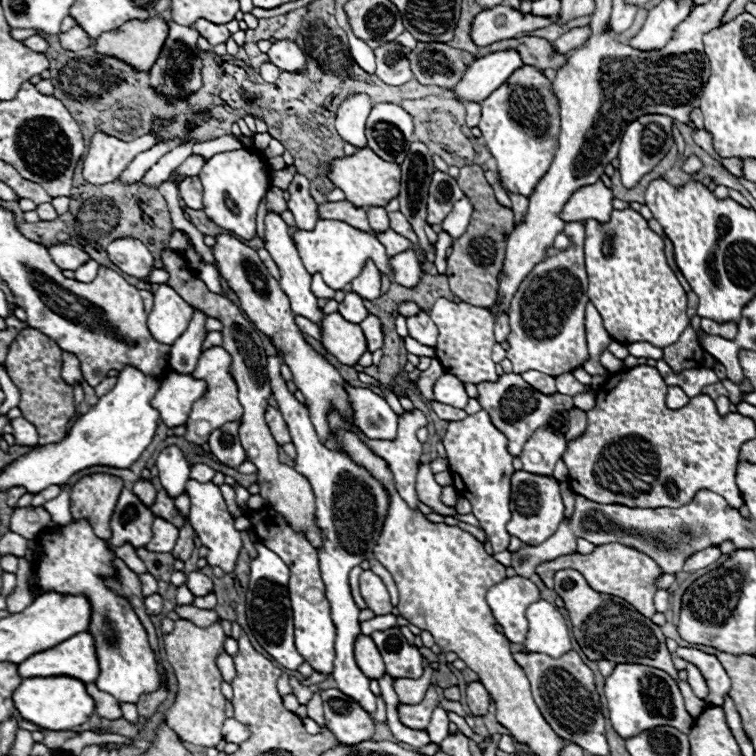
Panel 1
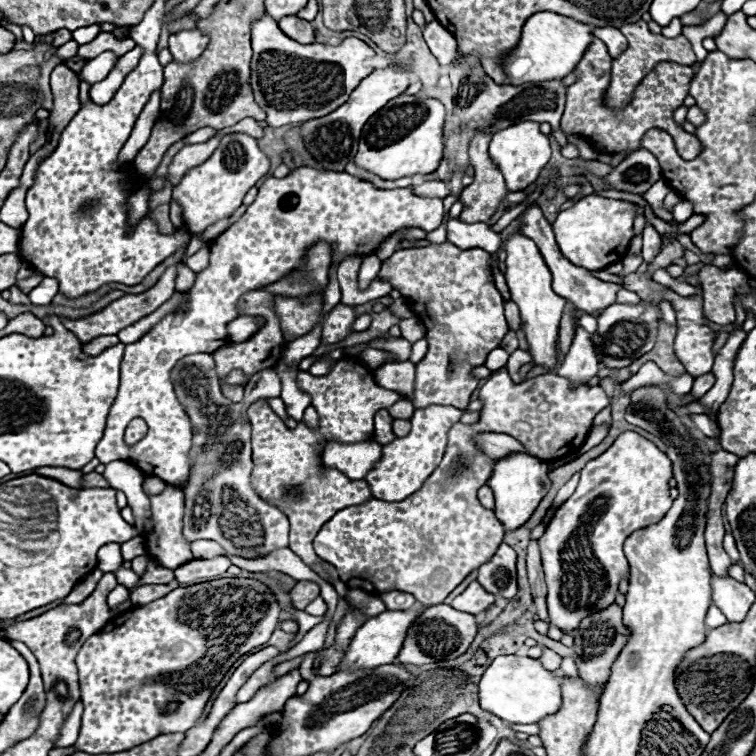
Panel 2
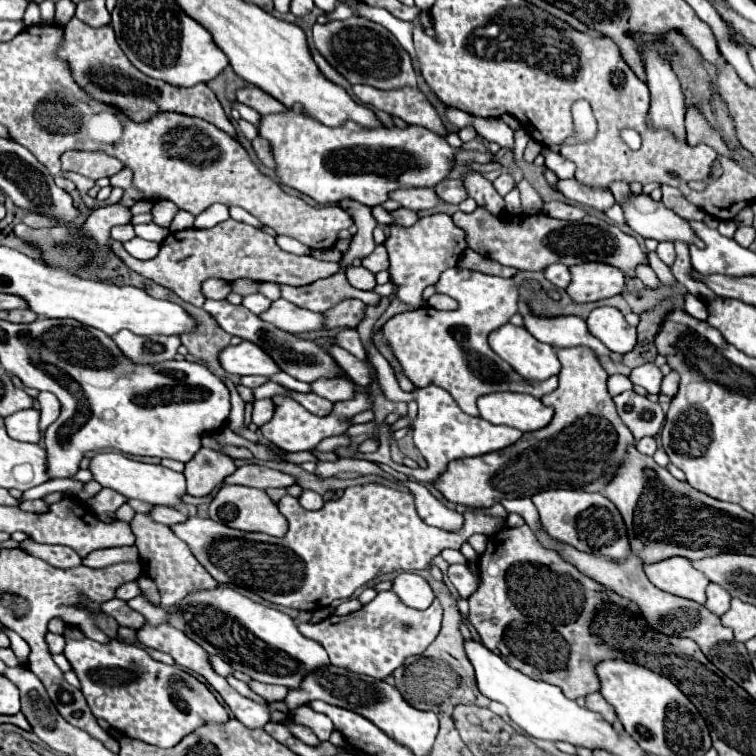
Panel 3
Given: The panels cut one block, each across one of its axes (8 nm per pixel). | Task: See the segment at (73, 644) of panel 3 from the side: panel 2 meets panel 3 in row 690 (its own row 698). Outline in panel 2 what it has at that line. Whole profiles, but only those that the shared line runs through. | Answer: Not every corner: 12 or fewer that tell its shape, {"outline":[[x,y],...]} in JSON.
{"outline":[[252,578],[180,586],[76,656],[74,752],[184,732],[282,606]]}

